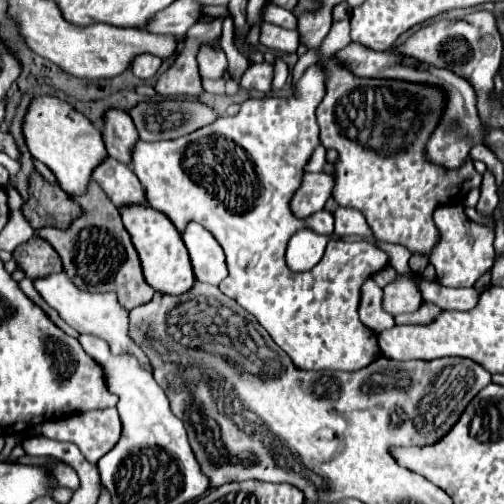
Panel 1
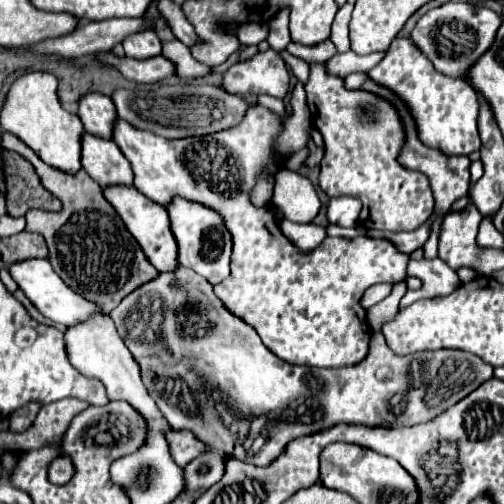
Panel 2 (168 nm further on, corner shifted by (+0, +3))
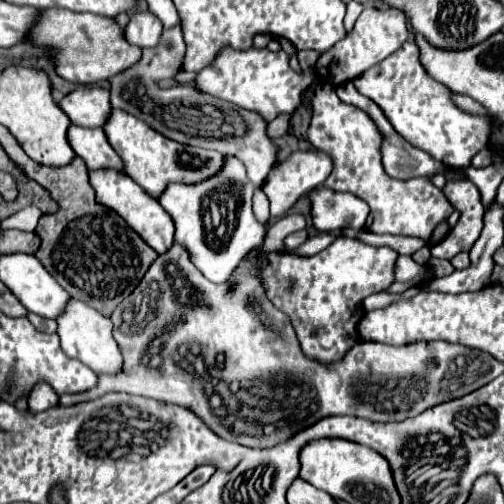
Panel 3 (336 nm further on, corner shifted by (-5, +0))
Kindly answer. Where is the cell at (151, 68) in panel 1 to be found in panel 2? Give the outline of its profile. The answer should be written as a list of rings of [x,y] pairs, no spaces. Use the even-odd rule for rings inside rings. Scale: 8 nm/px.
[[[146,30],[146,34],[132,34],[122,44],[126,56],[130,58],[150,58],[150,56],[158,56],[162,50],[162,44],[154,30]]]

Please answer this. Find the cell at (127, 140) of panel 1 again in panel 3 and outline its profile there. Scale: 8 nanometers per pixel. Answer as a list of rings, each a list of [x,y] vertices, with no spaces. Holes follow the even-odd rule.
[[[79,87],[65,95],[59,107],[67,113],[73,125],[103,127],[111,113],[109,91],[101,87]]]

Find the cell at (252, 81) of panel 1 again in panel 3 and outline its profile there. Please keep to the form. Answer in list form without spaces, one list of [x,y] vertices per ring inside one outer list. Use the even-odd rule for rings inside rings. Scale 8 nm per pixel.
[[[223,49],[219,59],[215,59],[207,69],[199,71],[197,87],[219,97],[231,101],[243,109],[251,109],[261,113],[267,121],[271,121],[279,113],[293,113],[301,103],[301,91],[311,85],[311,73],[297,75],[289,67],[287,53],[269,51],[269,49],[247,49],[247,51],[233,51]]]

